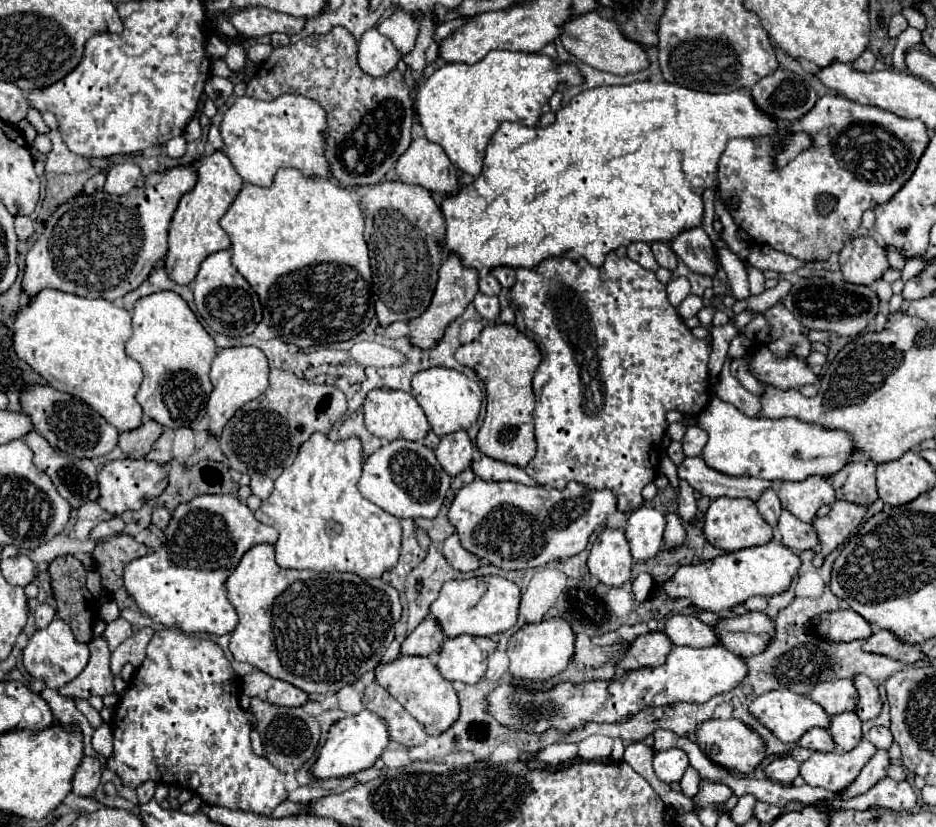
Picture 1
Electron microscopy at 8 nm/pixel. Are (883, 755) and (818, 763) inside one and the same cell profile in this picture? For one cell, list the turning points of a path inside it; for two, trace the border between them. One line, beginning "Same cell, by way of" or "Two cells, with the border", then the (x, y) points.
Two cells, with the border (840, 793), (843, 793), (855, 782), (861, 770), (869, 763), (869, 760), (871, 760), (878, 749)

